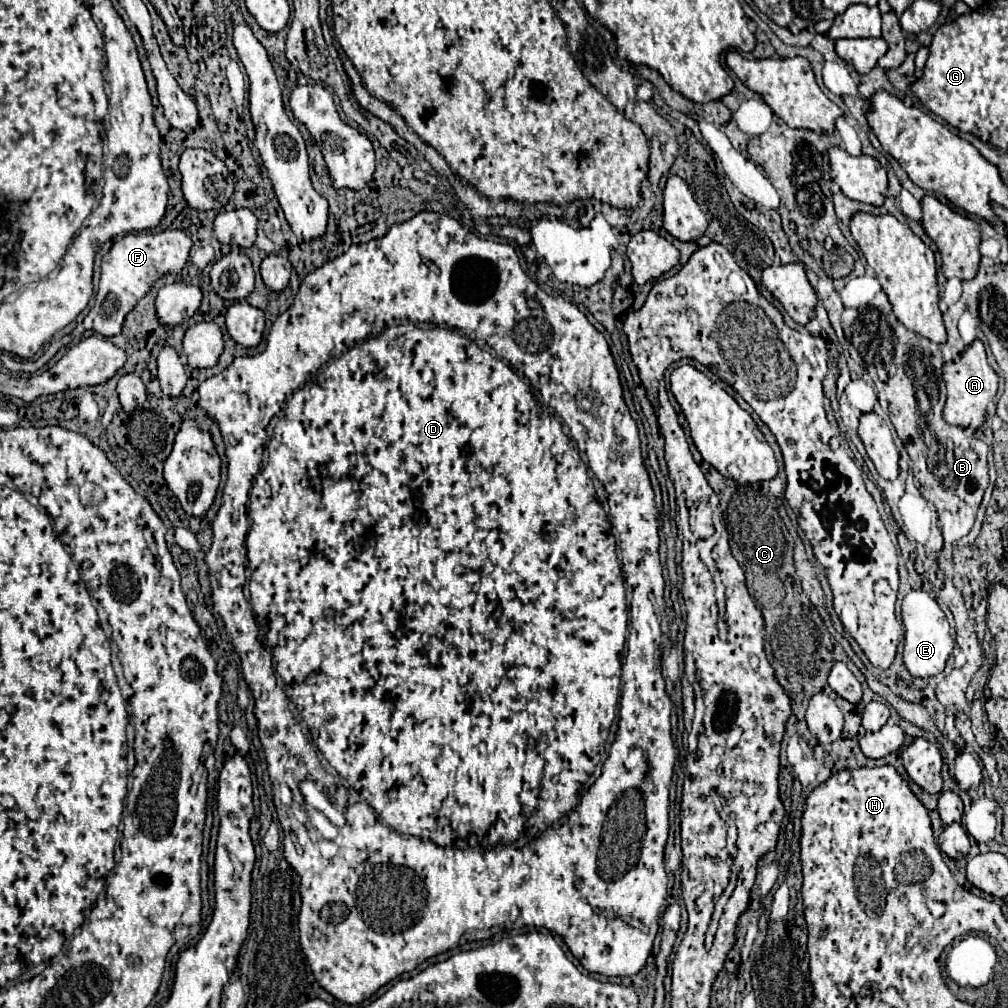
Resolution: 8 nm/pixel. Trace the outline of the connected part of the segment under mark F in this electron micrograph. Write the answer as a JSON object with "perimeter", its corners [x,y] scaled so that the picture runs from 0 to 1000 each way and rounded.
{"perimeter":[[[163,228],[155,232],[125,232],[101,254],[101,272],[99,284],[95,292],[95,302],[77,323],[83,327],[93,327],[101,333],[119,331],[125,312],[135,304],[135,300],[151,286],[151,282],[163,272],[181,270],[187,252],[190,246],[190,238],[181,228]]]}

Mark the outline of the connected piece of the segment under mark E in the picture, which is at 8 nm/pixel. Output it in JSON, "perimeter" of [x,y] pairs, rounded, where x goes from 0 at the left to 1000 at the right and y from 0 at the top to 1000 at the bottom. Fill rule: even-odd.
{"perimeter":[[[905,585],[895,595],[895,615],[899,623],[899,635],[897,635],[897,661],[905,671],[923,673],[937,665],[940,653],[944,651],[946,635],[942,631],[940,615],[931,601],[931,597],[917,585]]]}

